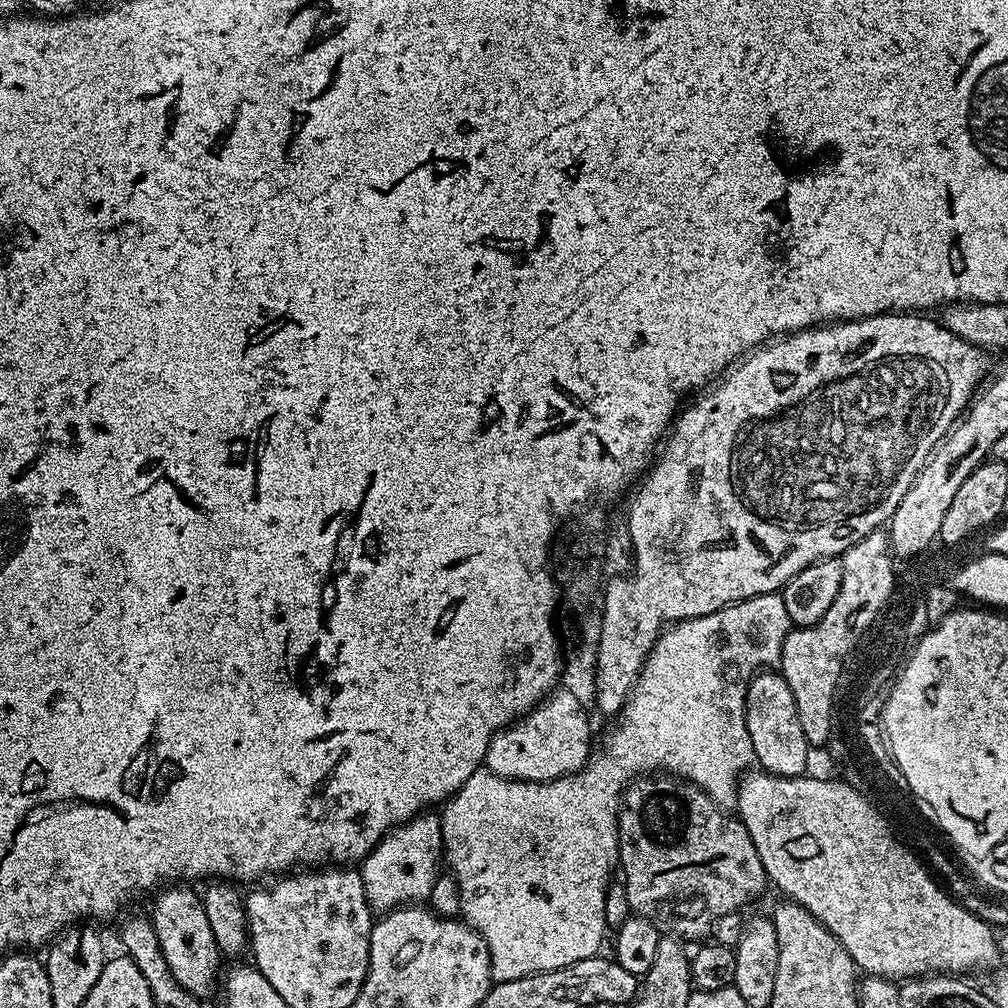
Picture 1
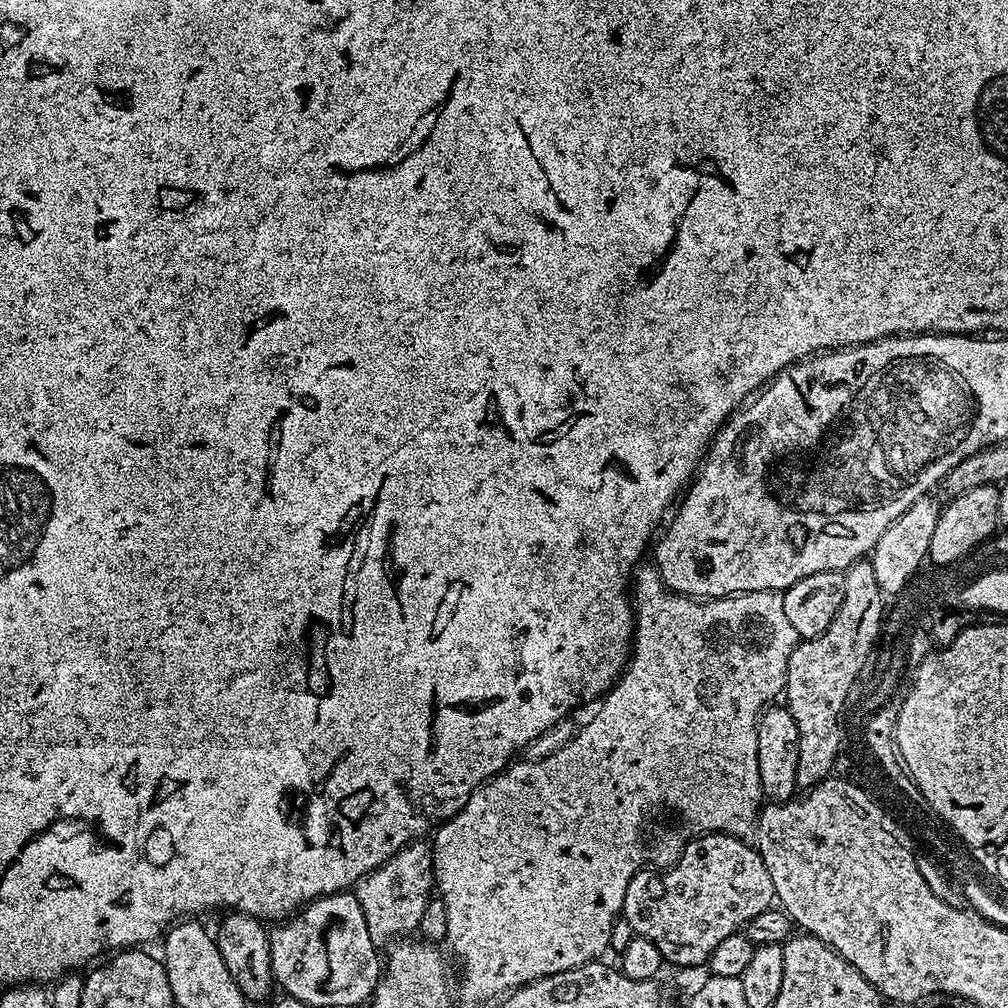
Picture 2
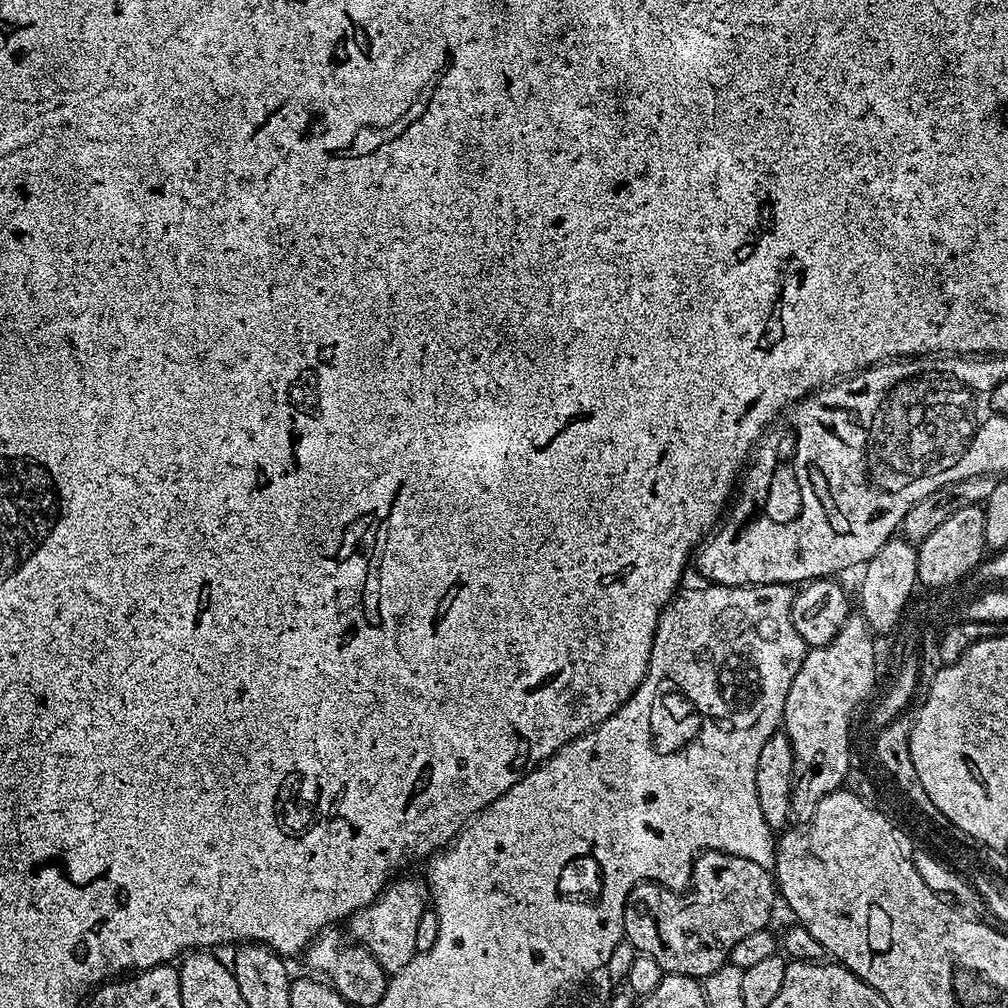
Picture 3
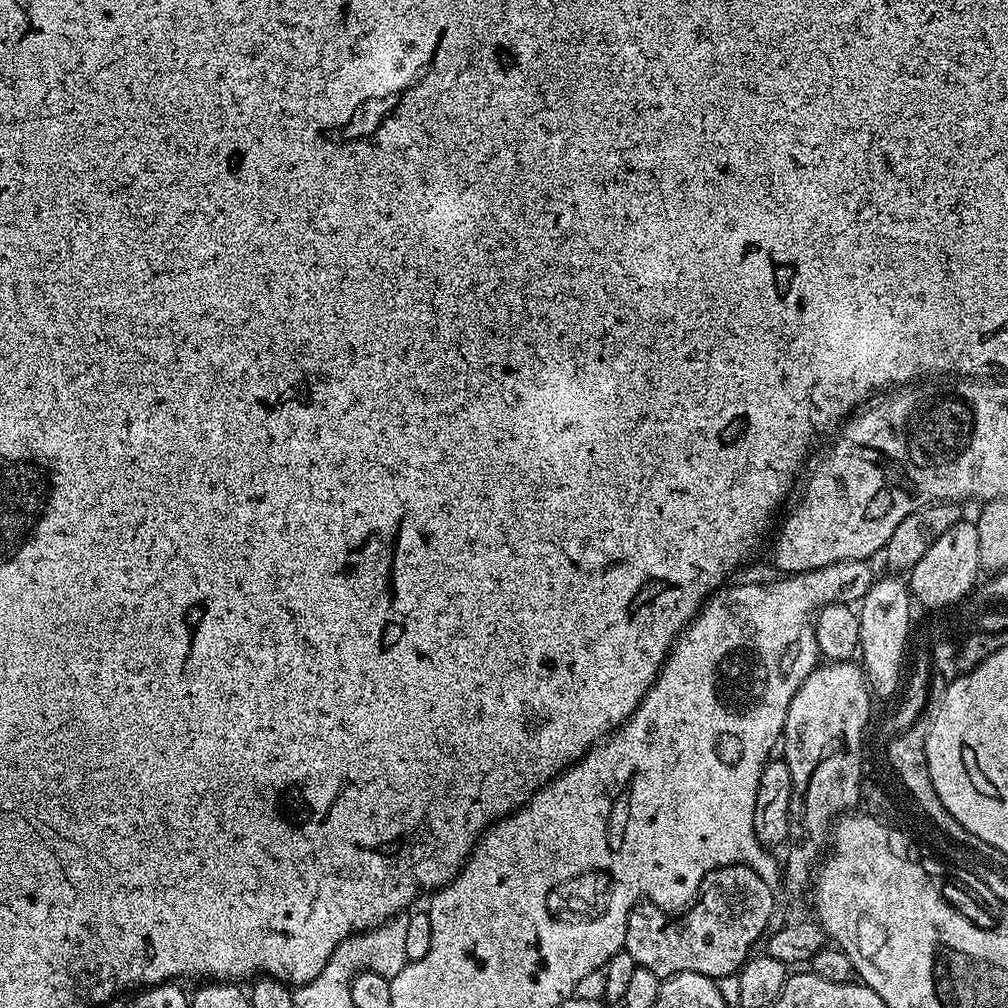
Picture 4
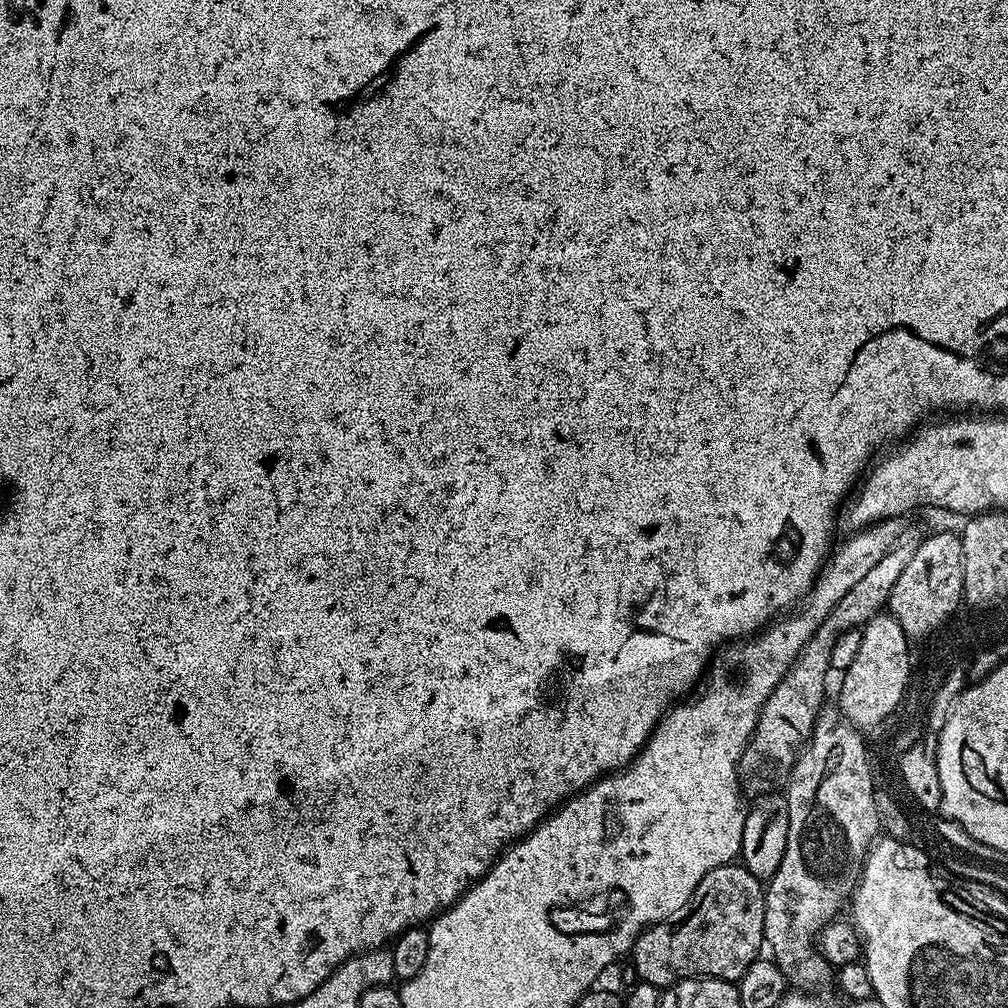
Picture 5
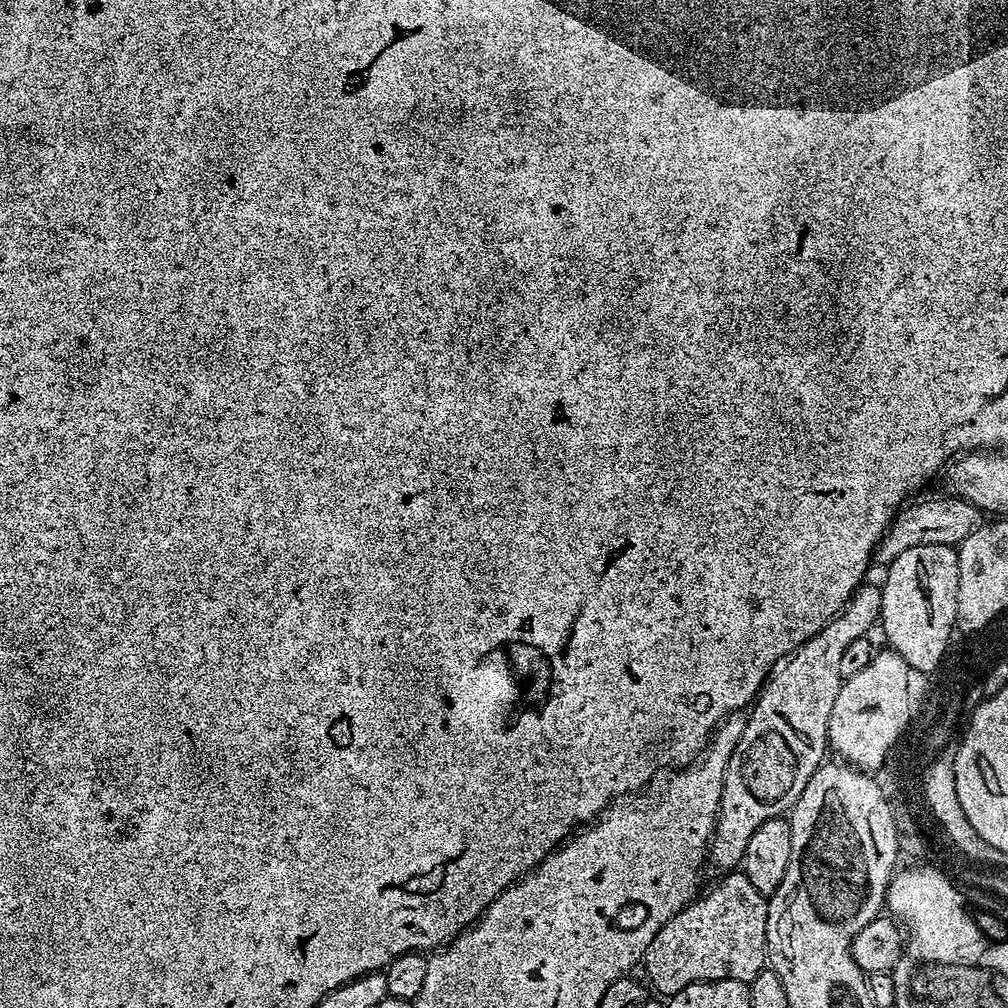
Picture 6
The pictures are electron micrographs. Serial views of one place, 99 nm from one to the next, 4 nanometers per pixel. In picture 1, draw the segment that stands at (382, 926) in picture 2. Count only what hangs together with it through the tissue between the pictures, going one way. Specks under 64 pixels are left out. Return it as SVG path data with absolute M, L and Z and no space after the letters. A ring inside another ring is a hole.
M421 814L414 816L404 824L393 828L388 835L383 836L376 844L375 850L369 852L359 865L358 871L364 883L364 893L368 899L368 907L376 914L387 914L394 908L415 905L417 902L427 901L432 881L437 875L436 863L439 865L442 860L442 830L440 829L439 815L427 816Z

